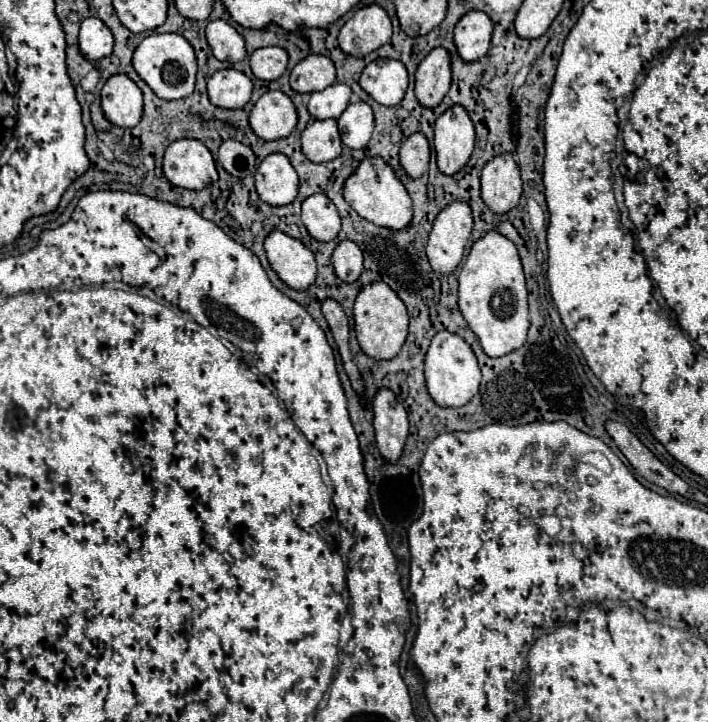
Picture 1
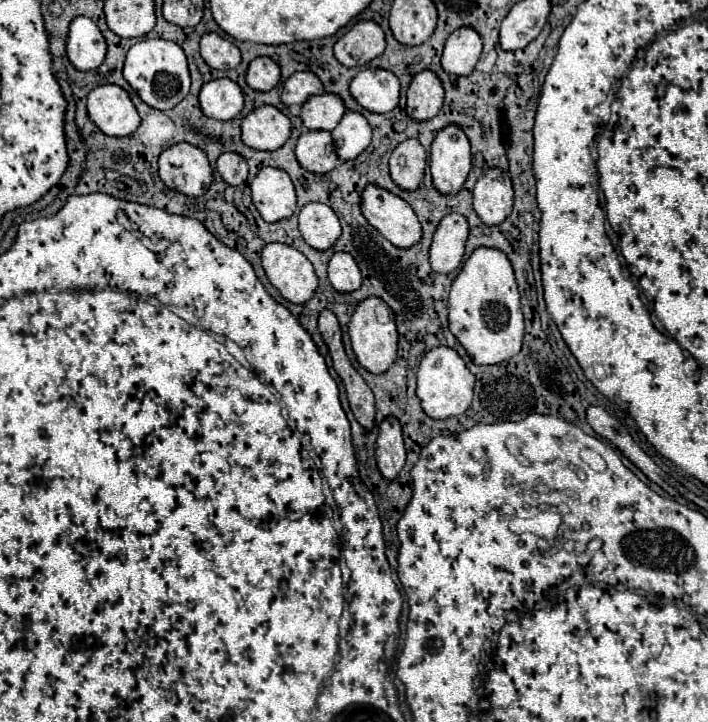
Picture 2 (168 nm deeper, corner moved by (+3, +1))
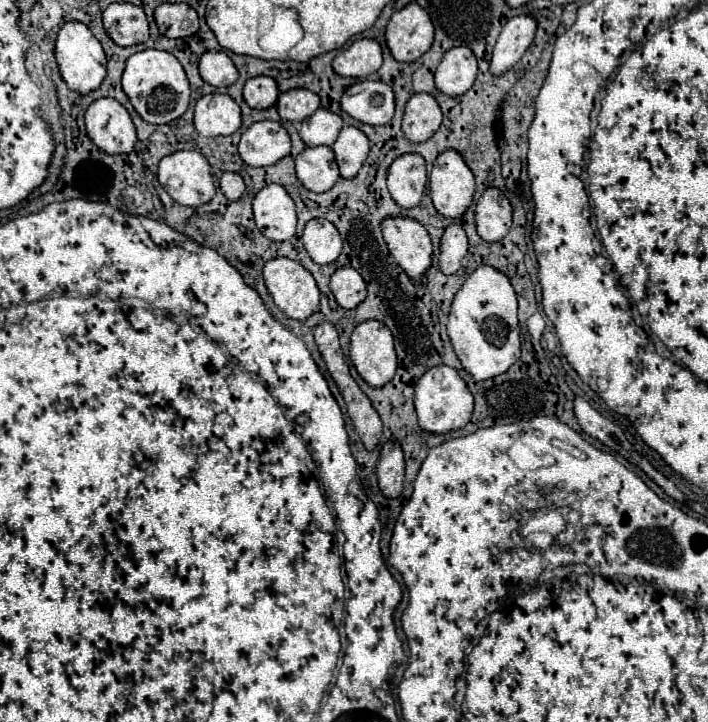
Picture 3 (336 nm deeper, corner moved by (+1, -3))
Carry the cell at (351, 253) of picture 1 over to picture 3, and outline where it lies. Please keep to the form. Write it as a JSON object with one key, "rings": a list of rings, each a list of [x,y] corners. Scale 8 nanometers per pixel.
{"rings":[[[340,267],[330,277],[330,289],[344,309],[354,309],[366,299],[366,283],[354,267]]]}

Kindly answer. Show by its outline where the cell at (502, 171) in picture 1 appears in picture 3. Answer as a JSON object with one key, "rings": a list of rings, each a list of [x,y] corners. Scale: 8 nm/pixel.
{"rings":[[[490,187],[476,203],[476,227],[484,241],[500,241],[512,225],[512,205],[504,191]]]}

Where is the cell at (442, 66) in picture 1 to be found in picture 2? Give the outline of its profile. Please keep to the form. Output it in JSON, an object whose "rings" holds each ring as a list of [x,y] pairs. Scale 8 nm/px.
{"rings":[[[422,71],[412,79],[406,97],[406,113],[414,121],[428,121],[442,109],[444,89],[440,79],[436,79],[432,71]]]}

